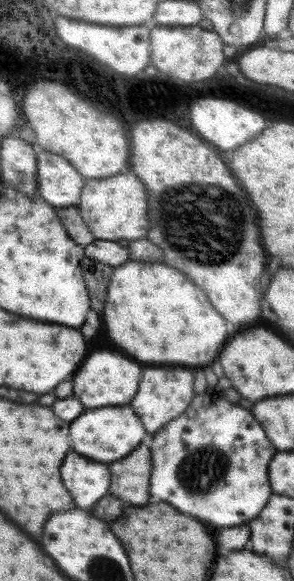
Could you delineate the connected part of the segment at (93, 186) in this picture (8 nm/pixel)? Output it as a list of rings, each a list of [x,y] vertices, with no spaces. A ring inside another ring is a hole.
[[[114,175],[104,179],[85,179],[77,206],[87,228],[95,239],[116,242],[120,239],[134,241],[148,233],[148,205],[144,197],[144,185],[132,175]]]

